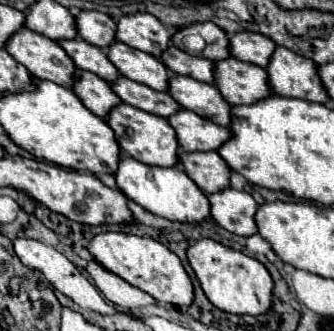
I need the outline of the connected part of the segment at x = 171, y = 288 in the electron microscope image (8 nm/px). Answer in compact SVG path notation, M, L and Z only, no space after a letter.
M105 232L105 234L95 236L89 242L87 250L109 272L117 274L131 286L151 294L157 302L167 302L171 306L185 306L185 308L193 304L191 276L185 272L179 256L171 252L165 244L153 238L141 238L133 234L121 234L121 232Z

